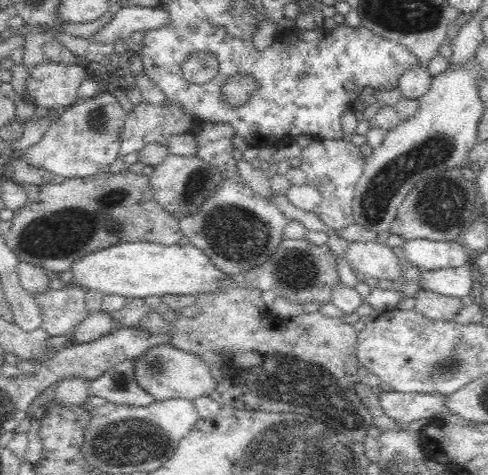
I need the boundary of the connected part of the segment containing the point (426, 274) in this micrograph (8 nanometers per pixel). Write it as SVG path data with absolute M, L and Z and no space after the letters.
M469 266L460 268L444 268L444 270L420 271L419 284L422 289L444 296L464 298L472 288Z

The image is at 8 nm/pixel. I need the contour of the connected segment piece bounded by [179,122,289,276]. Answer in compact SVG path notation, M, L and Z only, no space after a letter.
M210 123L200 124L193 133L193 138L196 140L197 152L194 156L204 159L204 162L218 167L223 182L219 188L210 194L200 211L196 210L197 214L189 215L180 219L179 227L182 228L183 235L187 235L188 240L194 247L202 250L216 264L216 267L229 276L237 276L238 274L248 273L251 269L267 262L271 255L276 251L276 248L283 242L285 228L288 218L279 210L279 207L273 202L256 194L256 192L240 177L236 161L232 157L234 148L232 137L235 135L235 130L232 125L226 123Z

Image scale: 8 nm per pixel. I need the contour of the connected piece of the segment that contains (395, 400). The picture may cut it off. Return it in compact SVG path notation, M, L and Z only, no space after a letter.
M385 388L379 394L380 406L388 417L394 421L407 426L413 420L420 418L431 419L436 415L445 413L451 414L445 406L446 394L406 394L394 392Z

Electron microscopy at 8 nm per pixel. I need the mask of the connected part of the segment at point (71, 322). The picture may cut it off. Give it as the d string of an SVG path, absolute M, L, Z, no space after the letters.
M74 284L32 294L41 311L41 328L50 336L72 337L76 326L88 316L85 306L87 290Z

